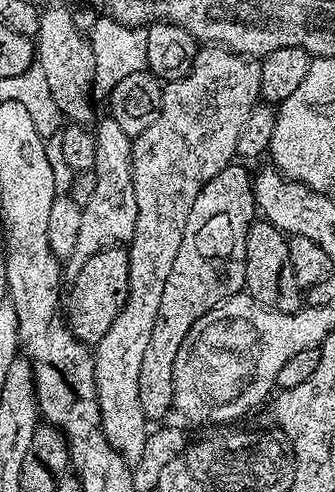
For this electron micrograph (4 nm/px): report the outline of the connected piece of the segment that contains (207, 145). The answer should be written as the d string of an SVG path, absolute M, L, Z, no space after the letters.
M204 45L197 50L194 65L186 77L163 84L160 116L154 125L150 125L150 129L146 129L146 133L135 136L132 144L132 176L134 197L138 197L138 225L134 225L134 237L126 247L130 261L128 296L122 313L114 317L114 325L106 329L106 337L102 337L102 341L94 347L100 427L112 448L129 465L136 464L142 457L150 434L150 423L144 418L142 401L138 397L138 373L142 369L142 353L146 353L146 345L150 345L150 333L154 333L154 321L158 321L158 305L162 305L166 277L170 277L170 269L174 269L174 257L178 257L178 249L182 246L186 220L190 218L190 209L194 209L198 193L202 193L204 186L237 158L238 137L242 137L242 129L246 129L250 113L260 102L259 62L246 55L235 55L225 47Z

